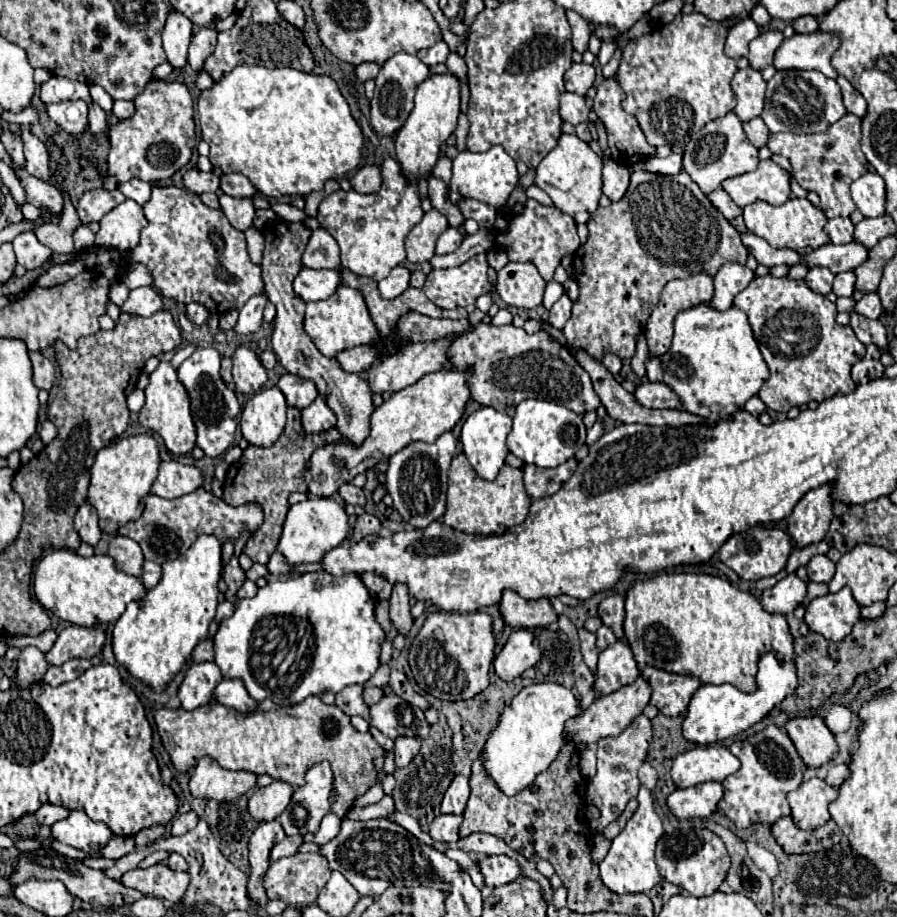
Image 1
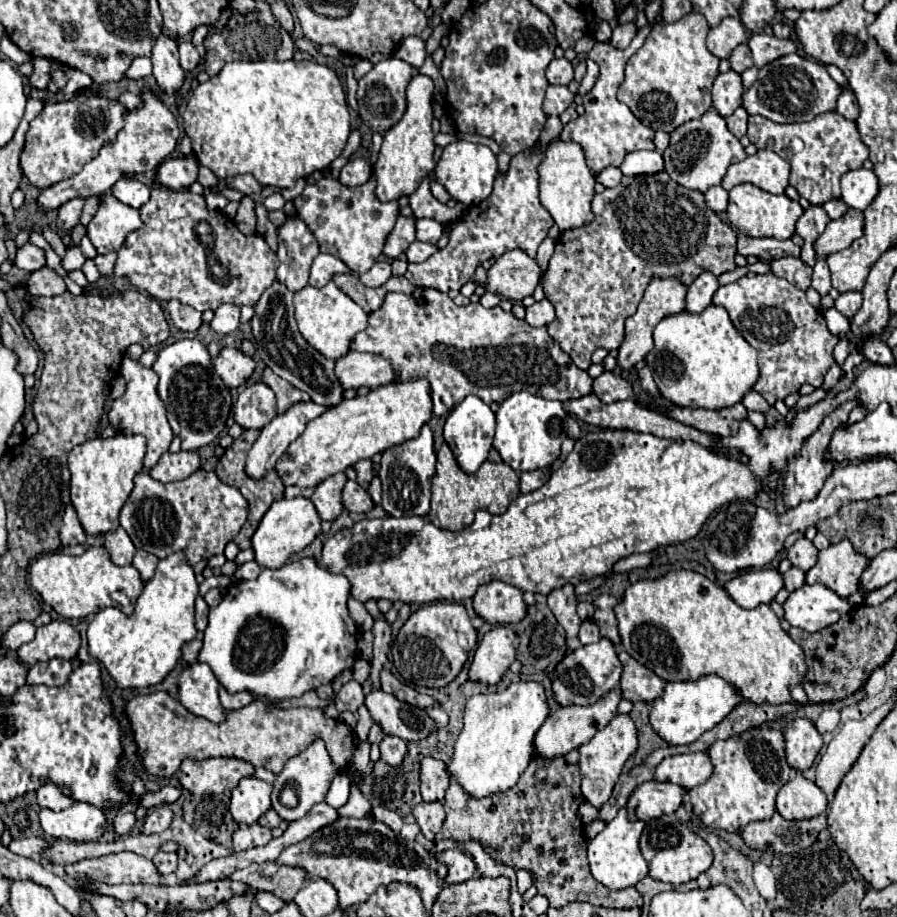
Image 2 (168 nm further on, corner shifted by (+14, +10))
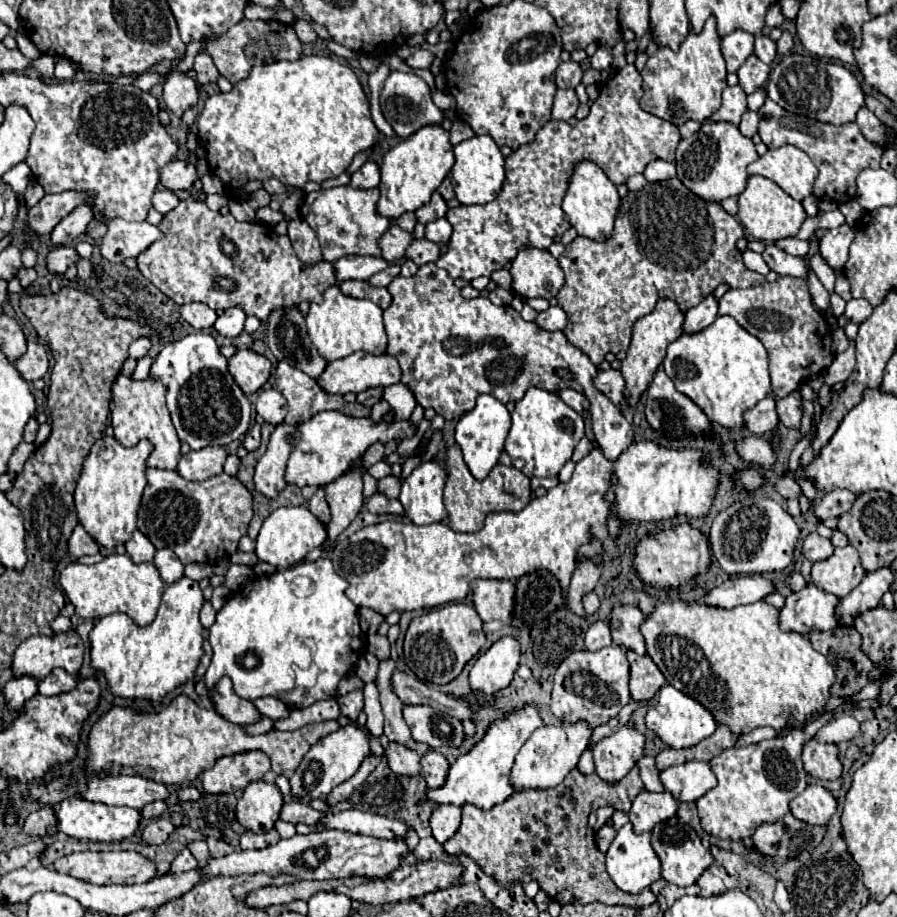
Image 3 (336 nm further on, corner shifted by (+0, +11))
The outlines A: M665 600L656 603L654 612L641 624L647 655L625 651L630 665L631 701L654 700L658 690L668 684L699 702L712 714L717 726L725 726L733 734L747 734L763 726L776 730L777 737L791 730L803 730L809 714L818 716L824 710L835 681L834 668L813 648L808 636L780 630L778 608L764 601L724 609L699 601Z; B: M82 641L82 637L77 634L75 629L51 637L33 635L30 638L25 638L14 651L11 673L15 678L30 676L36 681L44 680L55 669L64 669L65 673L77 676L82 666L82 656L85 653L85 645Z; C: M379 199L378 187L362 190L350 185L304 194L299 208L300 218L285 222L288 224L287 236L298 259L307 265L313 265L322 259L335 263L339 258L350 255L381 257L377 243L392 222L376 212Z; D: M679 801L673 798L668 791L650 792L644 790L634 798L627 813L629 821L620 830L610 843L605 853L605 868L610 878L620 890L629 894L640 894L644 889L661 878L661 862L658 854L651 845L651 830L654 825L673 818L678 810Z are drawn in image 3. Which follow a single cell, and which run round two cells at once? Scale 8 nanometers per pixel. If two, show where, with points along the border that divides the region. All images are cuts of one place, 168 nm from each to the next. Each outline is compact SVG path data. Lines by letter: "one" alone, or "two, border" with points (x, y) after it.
A: two, border (646, 655), (653, 661), (667, 683)
B: one
C: two, border (300, 218), (315, 233), (323, 258)
D: two, border (629, 821), (636, 833), (646, 831), (650, 833)

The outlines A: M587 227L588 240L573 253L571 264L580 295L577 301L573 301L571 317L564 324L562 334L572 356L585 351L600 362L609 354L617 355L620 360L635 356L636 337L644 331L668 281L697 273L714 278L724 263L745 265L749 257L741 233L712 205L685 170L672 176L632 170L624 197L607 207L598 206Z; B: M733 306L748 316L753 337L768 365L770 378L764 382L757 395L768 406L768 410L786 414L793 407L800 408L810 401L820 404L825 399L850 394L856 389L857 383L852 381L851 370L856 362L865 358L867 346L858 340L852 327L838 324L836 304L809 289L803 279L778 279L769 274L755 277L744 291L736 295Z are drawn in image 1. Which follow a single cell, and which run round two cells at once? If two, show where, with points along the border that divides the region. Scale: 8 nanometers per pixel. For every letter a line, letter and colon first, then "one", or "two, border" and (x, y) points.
A: one
B: one

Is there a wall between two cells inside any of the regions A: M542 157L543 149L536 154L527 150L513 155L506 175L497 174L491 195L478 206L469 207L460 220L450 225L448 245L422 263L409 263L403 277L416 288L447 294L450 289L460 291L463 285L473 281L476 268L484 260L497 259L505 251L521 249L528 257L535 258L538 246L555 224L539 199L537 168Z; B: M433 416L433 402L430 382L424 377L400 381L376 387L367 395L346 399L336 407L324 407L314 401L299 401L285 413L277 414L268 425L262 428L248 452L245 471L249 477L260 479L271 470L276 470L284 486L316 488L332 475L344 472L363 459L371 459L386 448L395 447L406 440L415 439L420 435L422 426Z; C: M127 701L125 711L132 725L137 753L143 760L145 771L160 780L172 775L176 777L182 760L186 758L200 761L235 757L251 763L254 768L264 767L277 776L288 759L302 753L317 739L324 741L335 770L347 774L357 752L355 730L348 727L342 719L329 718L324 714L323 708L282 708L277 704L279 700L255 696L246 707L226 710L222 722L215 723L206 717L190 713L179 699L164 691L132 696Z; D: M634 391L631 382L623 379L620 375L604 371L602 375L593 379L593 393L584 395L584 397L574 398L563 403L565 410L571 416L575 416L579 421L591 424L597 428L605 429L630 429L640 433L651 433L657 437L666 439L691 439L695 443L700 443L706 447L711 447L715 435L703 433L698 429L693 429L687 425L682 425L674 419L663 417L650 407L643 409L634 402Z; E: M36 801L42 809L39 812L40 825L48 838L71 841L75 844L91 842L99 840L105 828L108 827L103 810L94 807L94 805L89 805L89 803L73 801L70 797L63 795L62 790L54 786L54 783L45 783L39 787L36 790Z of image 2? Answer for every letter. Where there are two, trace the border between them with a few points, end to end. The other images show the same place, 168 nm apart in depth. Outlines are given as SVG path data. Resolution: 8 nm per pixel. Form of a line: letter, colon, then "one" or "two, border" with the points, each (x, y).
A: one
B: two, border (329, 408), (313, 418), (305, 426), (301, 434), (277, 459), (274, 464), (275, 469)
C: one
D: two, border (593, 391), (603, 402), (607, 403), (626, 398), (632, 399)
E: two, border (74, 801), (69, 806), (59, 810), (42, 809)

